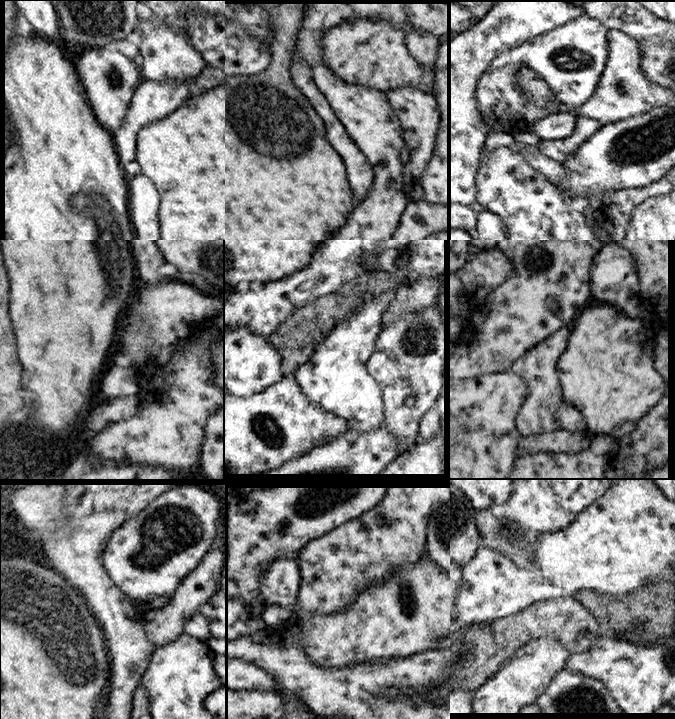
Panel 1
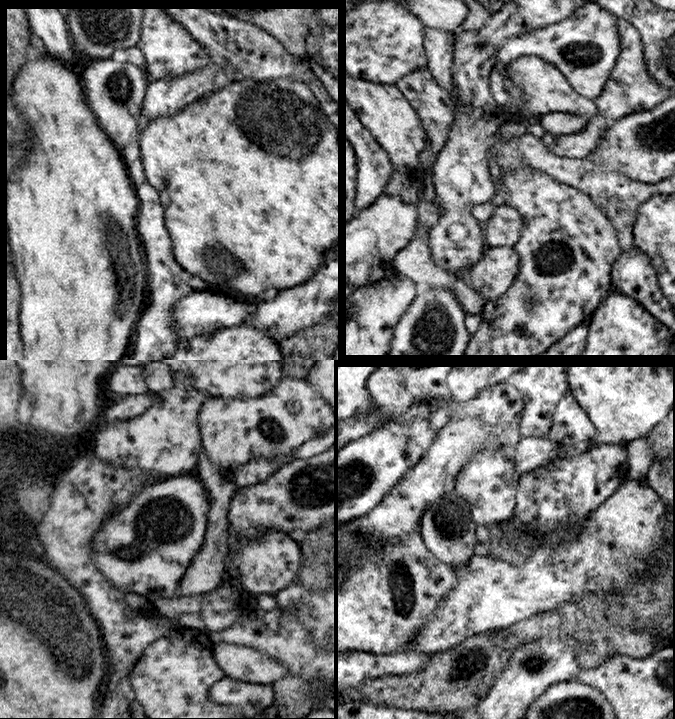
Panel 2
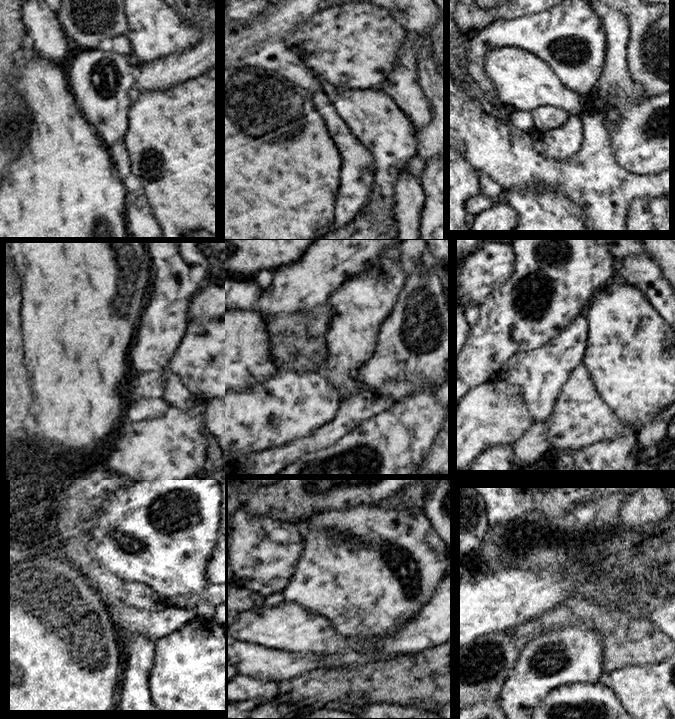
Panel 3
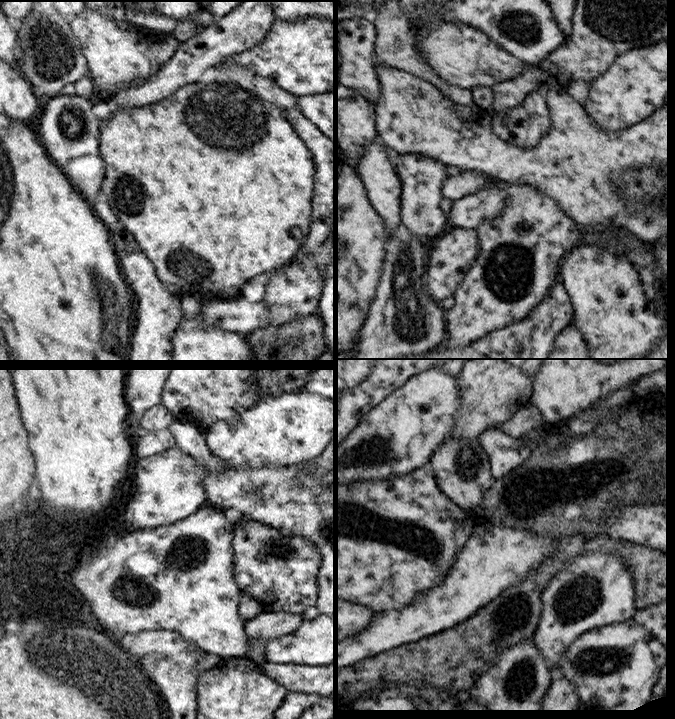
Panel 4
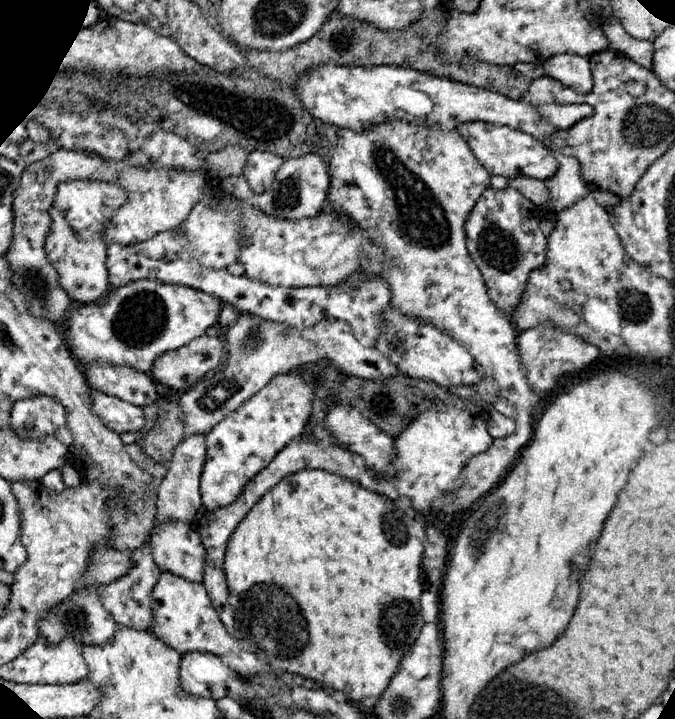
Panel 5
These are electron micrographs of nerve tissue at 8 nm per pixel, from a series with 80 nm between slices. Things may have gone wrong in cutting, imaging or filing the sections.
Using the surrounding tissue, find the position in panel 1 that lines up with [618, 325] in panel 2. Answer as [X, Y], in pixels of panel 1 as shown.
[602, 328]

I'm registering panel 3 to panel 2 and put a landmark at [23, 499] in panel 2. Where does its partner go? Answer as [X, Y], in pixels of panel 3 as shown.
[36, 491]

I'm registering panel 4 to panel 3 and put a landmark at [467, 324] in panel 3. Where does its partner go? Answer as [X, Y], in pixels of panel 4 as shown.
[446, 313]

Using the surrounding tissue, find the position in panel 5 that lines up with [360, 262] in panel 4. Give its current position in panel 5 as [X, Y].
[254, 417]

